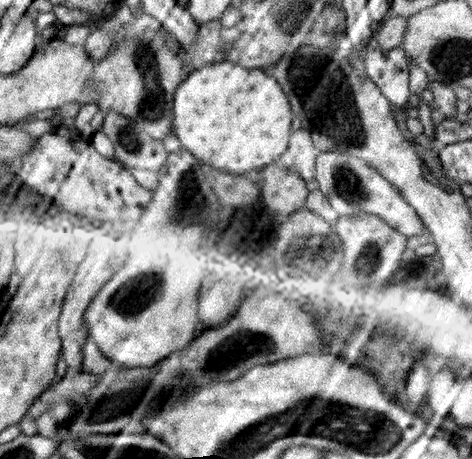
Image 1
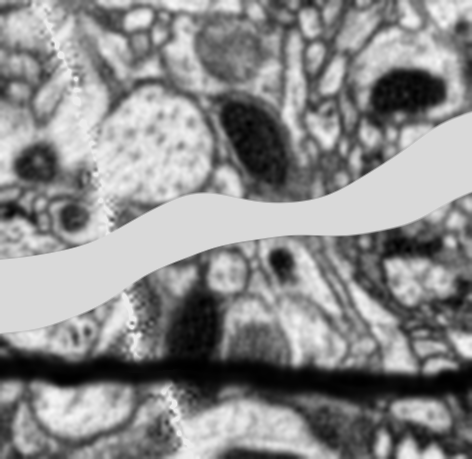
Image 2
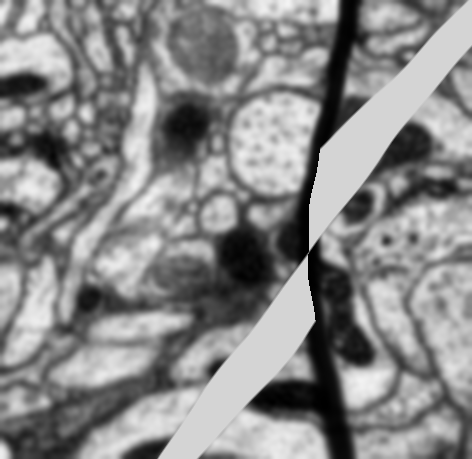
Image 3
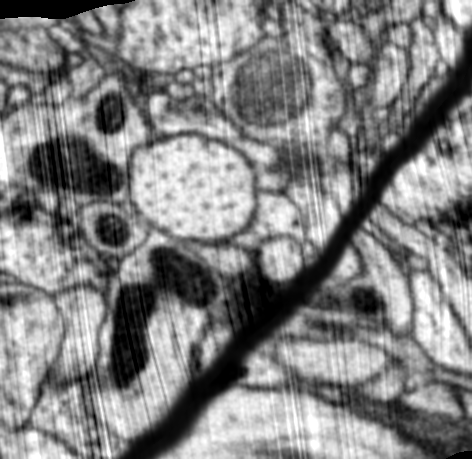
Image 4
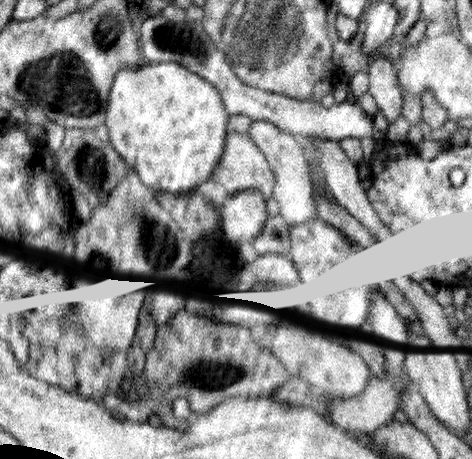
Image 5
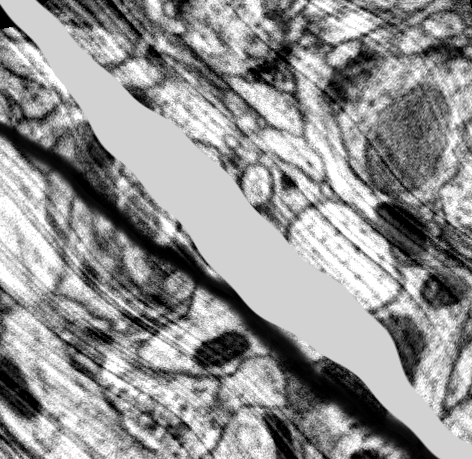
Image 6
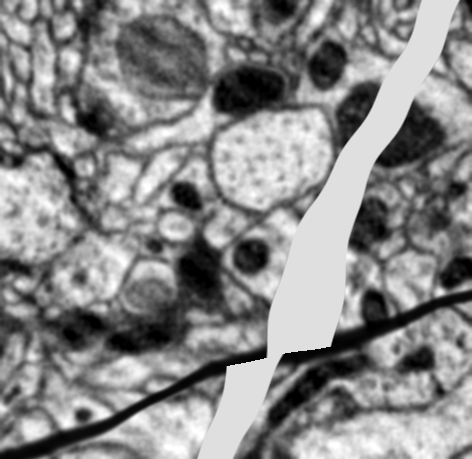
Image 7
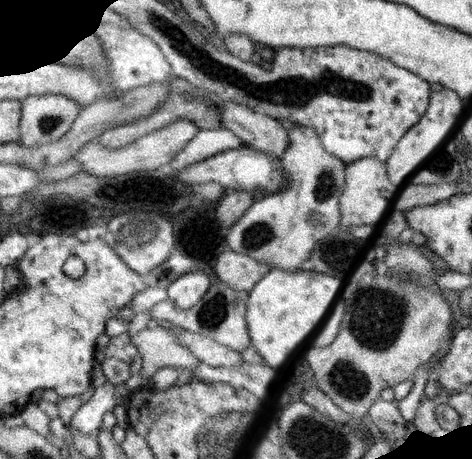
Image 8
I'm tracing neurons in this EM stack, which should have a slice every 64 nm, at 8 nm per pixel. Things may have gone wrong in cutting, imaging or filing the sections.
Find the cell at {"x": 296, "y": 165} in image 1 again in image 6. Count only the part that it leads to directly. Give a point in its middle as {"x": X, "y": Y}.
{"x": 292, "y": 188}

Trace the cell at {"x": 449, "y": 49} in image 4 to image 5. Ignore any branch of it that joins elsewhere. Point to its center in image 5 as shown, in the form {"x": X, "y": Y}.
{"x": 434, "y": 4}

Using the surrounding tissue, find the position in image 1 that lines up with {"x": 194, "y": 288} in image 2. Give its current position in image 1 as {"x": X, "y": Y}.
{"x": 253, "y": 200}

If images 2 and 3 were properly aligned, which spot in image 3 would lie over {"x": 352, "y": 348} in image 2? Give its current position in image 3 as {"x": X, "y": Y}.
{"x": 90, "y": 268}

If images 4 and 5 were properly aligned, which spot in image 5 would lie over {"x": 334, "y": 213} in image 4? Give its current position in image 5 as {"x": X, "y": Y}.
{"x": 301, "y": 170}

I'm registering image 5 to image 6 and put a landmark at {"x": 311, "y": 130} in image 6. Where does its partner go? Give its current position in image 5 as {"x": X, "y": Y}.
{"x": 296, "y": 126}

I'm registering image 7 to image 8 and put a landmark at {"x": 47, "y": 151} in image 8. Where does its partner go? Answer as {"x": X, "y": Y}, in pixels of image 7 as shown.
{"x": 79, "y": 392}

